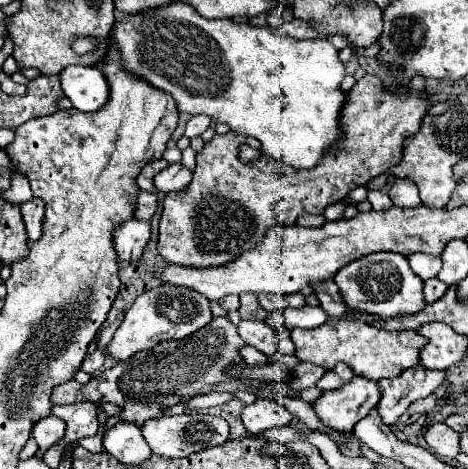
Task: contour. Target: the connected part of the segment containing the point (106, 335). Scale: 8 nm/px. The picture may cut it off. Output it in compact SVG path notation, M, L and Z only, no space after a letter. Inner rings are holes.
M121 312L114 324L109 325L107 328L100 332L100 338L97 342L97 348L100 348L101 350L104 350L106 352L106 346L109 344L110 340L112 340L114 332L118 328L118 325L120 325L123 321L124 316L125 312Z

